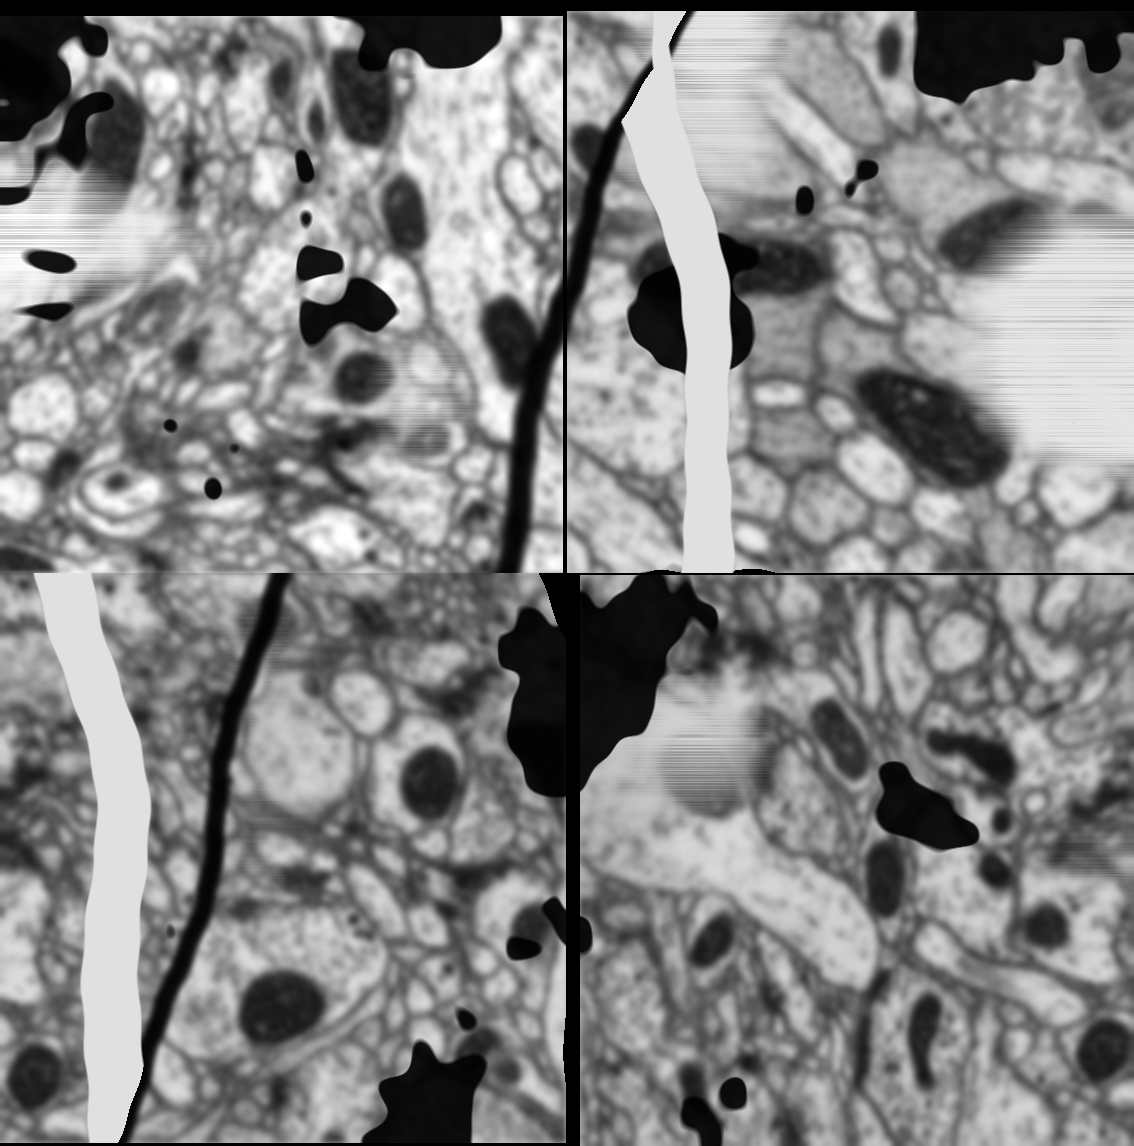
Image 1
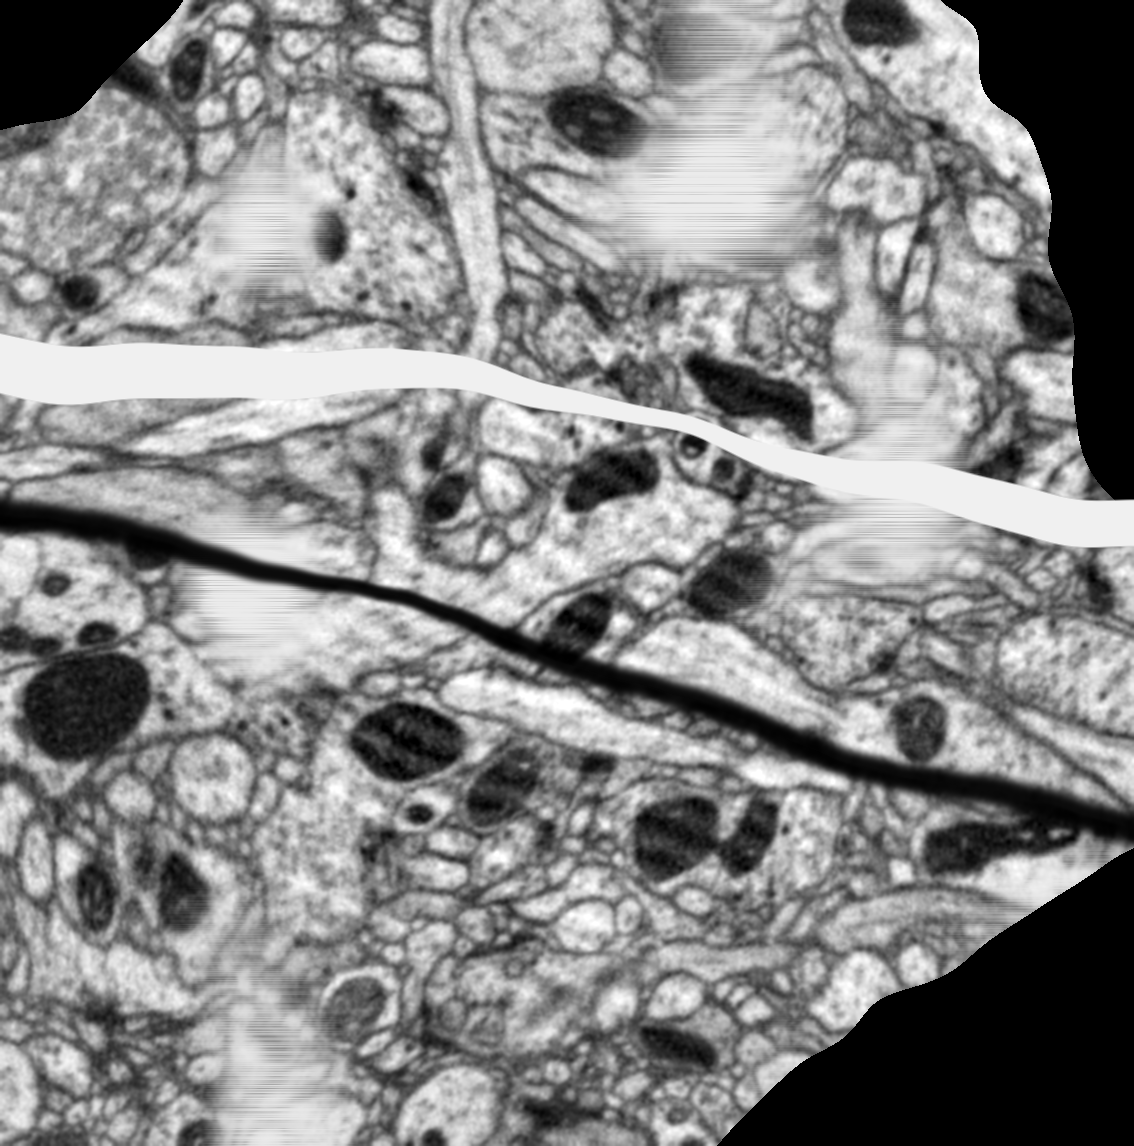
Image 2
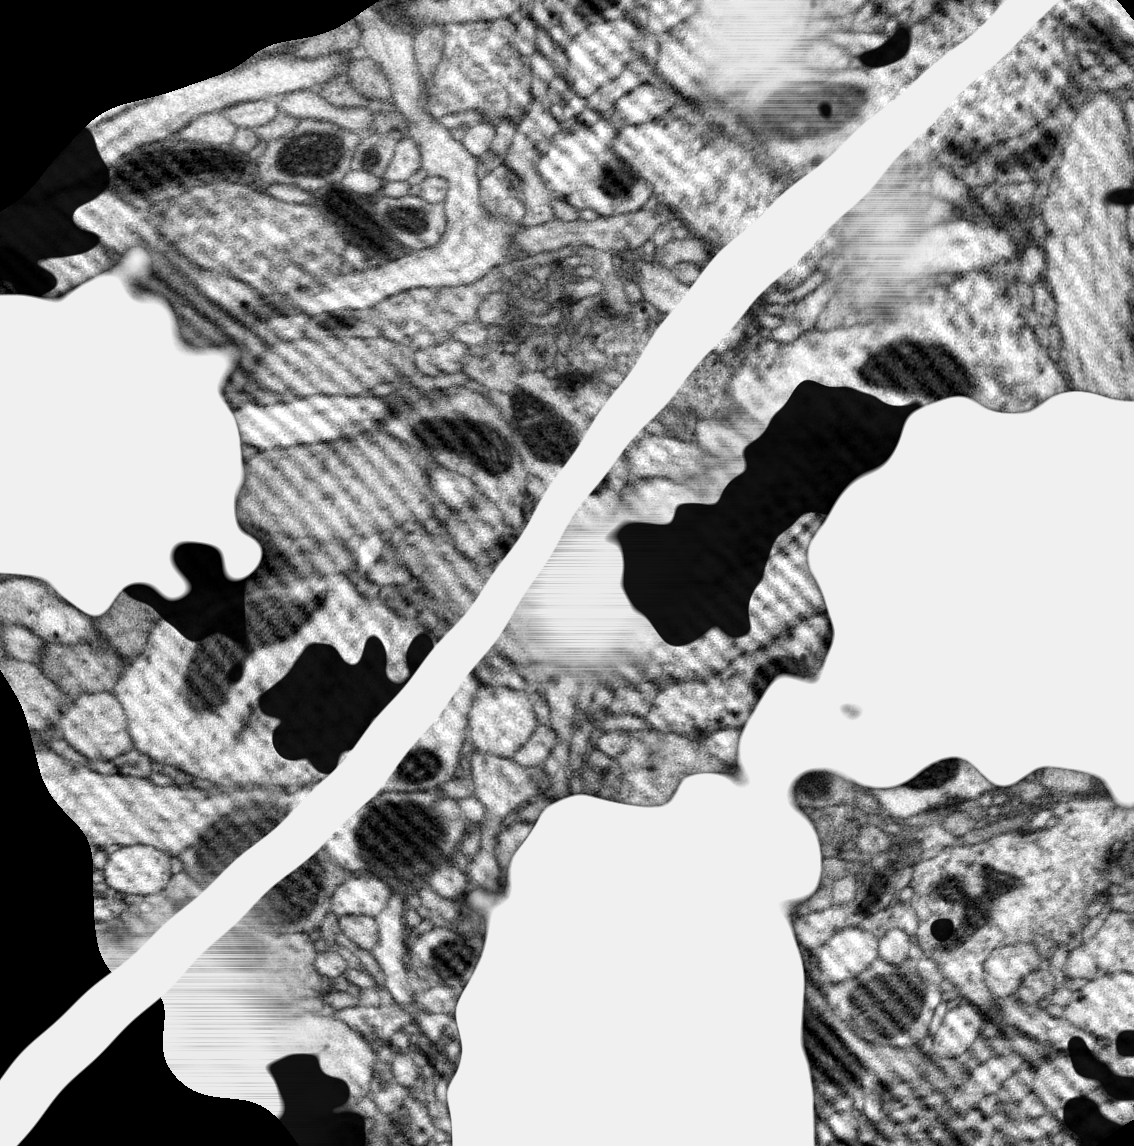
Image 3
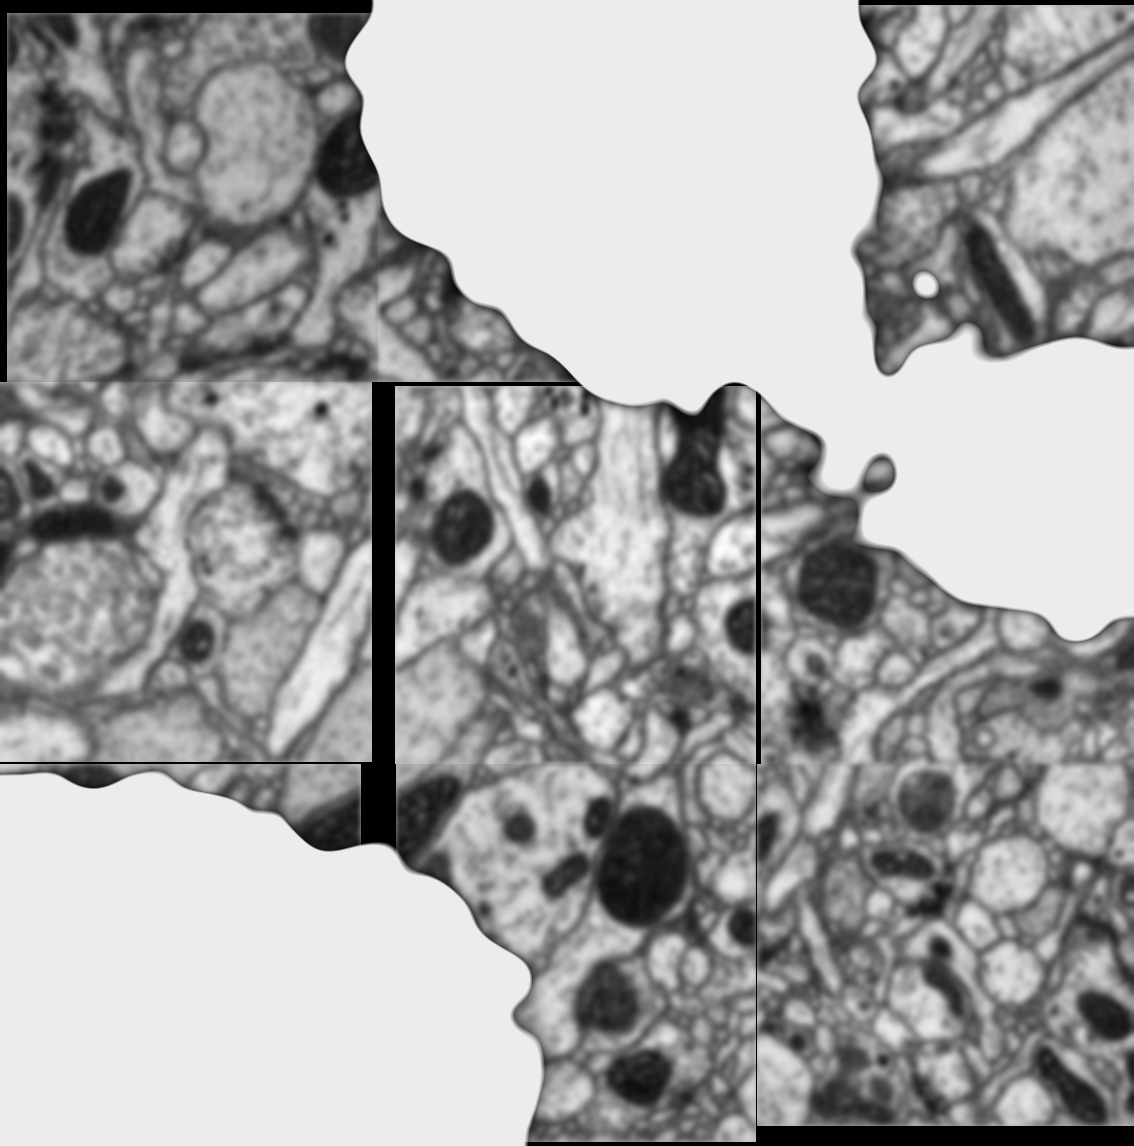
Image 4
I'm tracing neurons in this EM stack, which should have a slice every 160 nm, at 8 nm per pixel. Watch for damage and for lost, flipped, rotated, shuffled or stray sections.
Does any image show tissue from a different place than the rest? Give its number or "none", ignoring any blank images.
none

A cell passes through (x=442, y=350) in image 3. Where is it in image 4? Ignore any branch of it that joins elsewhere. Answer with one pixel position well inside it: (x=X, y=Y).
(x=322, y=553)

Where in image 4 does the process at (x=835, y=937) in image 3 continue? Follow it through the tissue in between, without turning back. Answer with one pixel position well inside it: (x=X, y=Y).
(x=1028, y=621)

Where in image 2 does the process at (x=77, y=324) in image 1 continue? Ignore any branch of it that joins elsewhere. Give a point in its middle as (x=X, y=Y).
(x=425, y=948)

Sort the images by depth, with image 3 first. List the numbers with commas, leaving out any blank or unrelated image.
3, 4, 2, 1

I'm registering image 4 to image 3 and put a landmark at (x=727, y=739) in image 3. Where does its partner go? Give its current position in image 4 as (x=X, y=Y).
(x=711, y=556)

